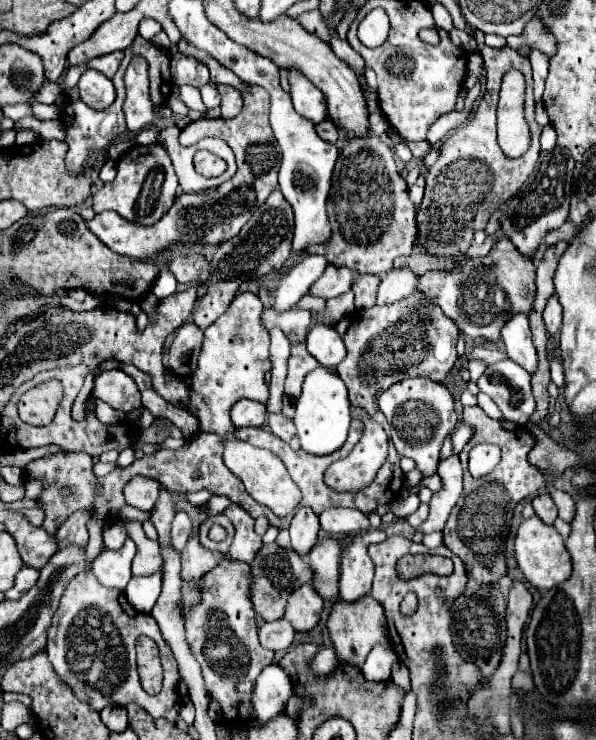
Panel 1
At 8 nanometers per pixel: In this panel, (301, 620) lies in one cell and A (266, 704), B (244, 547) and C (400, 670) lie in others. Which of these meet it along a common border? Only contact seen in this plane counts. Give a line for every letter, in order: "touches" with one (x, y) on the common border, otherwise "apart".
A: apart
B: apart
C: apart

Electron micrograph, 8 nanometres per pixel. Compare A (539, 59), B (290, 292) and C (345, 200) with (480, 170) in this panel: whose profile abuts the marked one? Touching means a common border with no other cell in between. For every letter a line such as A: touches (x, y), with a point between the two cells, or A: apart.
A: touches (532, 79)
B: apart
C: touches (417, 227)

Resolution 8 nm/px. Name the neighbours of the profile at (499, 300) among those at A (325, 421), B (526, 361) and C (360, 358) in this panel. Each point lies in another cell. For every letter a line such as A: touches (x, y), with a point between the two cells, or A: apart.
A: apart
B: touches (508, 320)
C: touches (440, 309)

